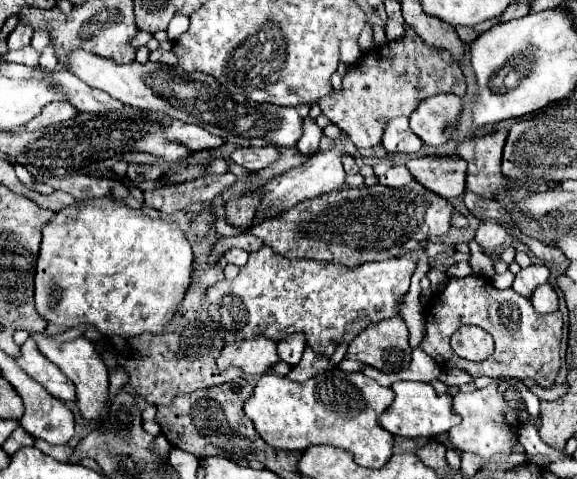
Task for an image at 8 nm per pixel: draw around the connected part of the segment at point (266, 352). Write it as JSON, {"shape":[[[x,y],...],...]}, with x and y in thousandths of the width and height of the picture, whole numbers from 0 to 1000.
{"shape":[[[451,699],[406,720],[392,720],[374,749],[374,762],[381,770],[412,766],[419,770],[423,787],[458,783],[471,770],[475,758],[482,758],[478,716]]]}

